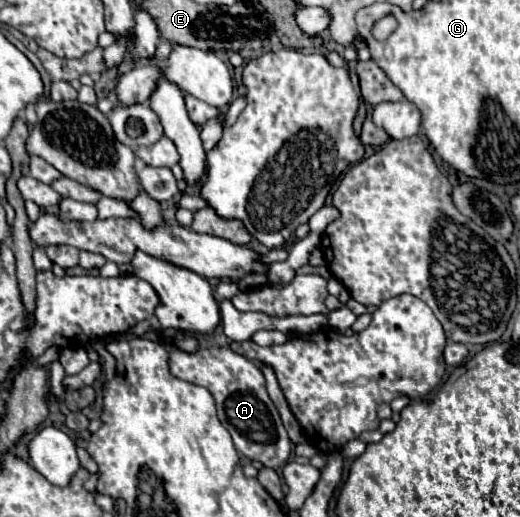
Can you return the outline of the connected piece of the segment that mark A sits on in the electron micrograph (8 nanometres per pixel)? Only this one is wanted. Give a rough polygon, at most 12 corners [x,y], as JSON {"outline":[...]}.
{"outline":[[230,348],[174,350],[170,372],[210,390],[242,456],[288,462],[292,442],[260,366]]}

